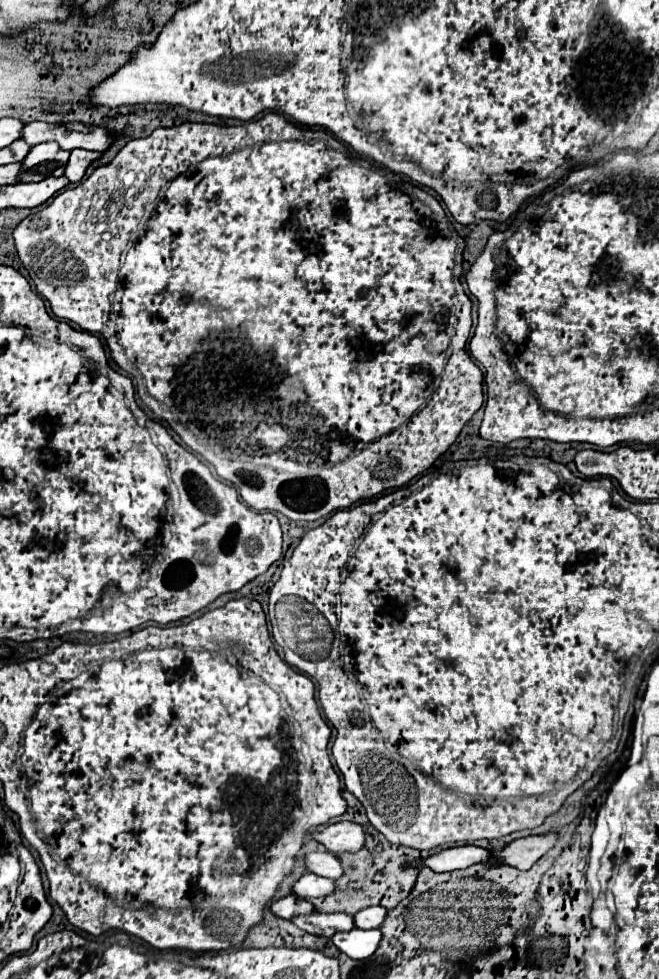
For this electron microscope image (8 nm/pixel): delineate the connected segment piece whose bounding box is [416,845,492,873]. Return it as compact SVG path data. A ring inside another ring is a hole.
M460 845L460 847L446 849L442 853L436 853L428 859L416 861L416 865L426 865L426 867L442 873L442 871L466 869L470 865L490 861L490 857L492 857L490 849L482 849L482 847L476 847L476 845Z

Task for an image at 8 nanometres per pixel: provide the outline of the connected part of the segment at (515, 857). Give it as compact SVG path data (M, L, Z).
M548 831L544 835L528 835L522 839L512 841L510 845L504 847L502 853L494 853L492 861L500 861L500 863L508 863L516 869L530 869L542 855L546 855L558 841L558 833L556 831Z

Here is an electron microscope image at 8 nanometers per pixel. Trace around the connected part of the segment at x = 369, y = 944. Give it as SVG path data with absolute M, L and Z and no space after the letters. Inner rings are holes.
M352 929L346 933L336 933L332 937L332 941L350 959L360 961L360 959L368 959L374 955L374 951L378 949L378 945L382 941L382 933L378 929L370 929L370 931Z

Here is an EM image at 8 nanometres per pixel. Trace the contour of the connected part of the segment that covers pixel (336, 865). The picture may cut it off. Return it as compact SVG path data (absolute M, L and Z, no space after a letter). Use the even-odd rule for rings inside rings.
M324 851L324 853L308 853L306 855L306 867L320 875L320 877L330 877L330 879L340 879L342 877L342 865L336 853Z

